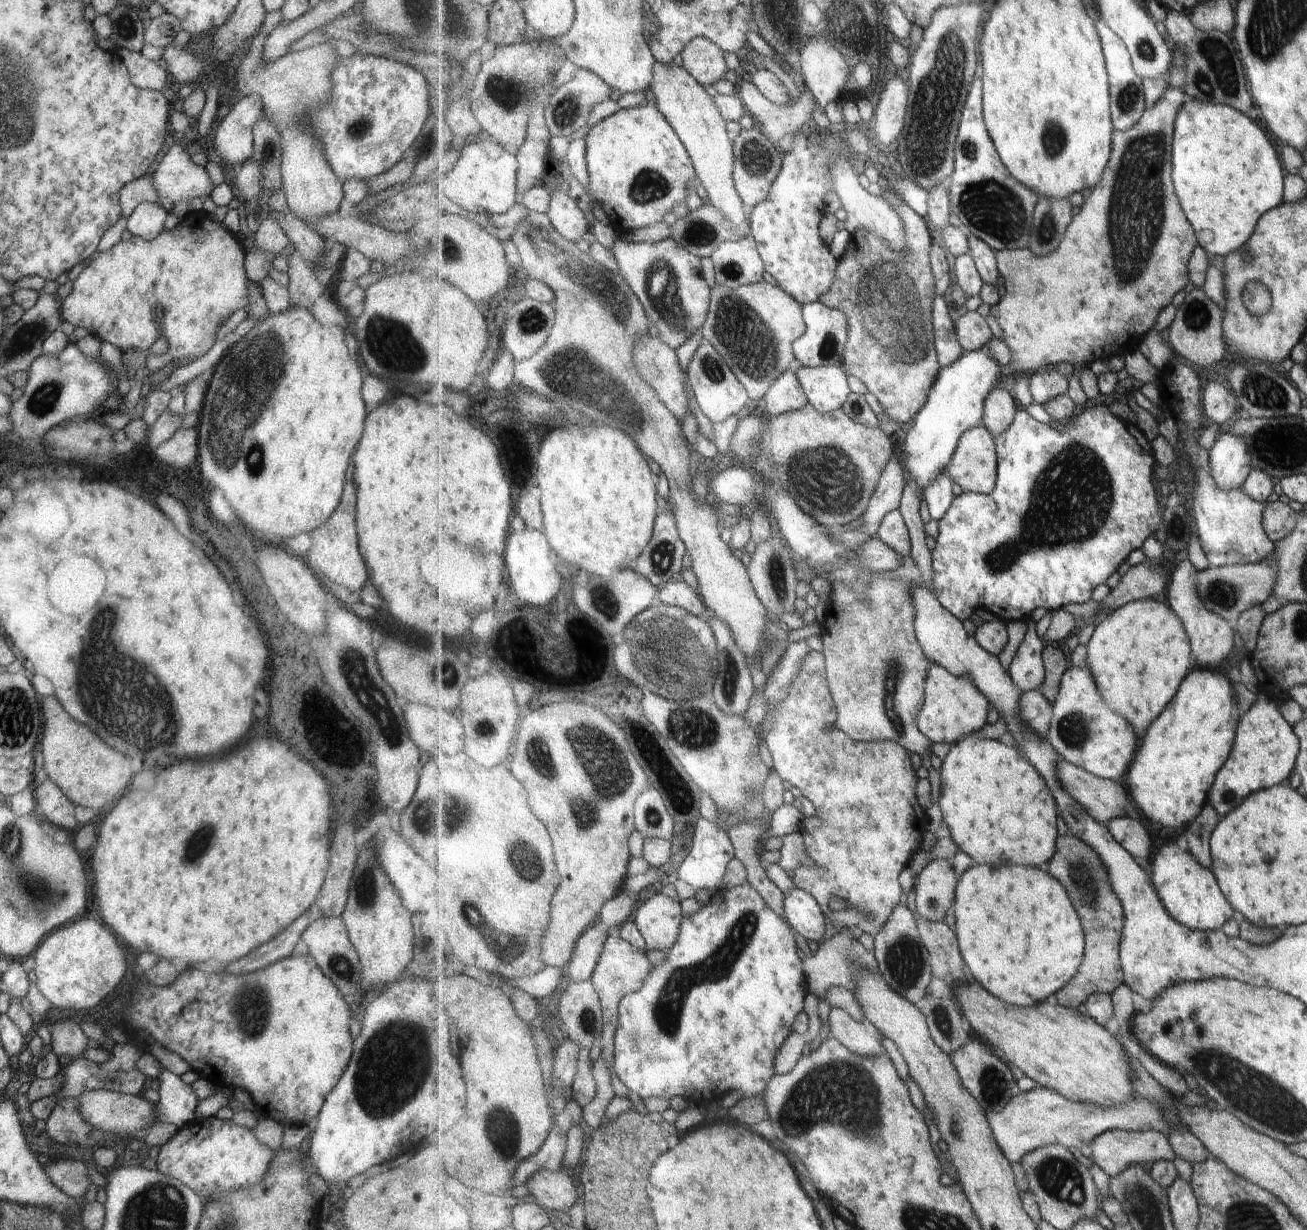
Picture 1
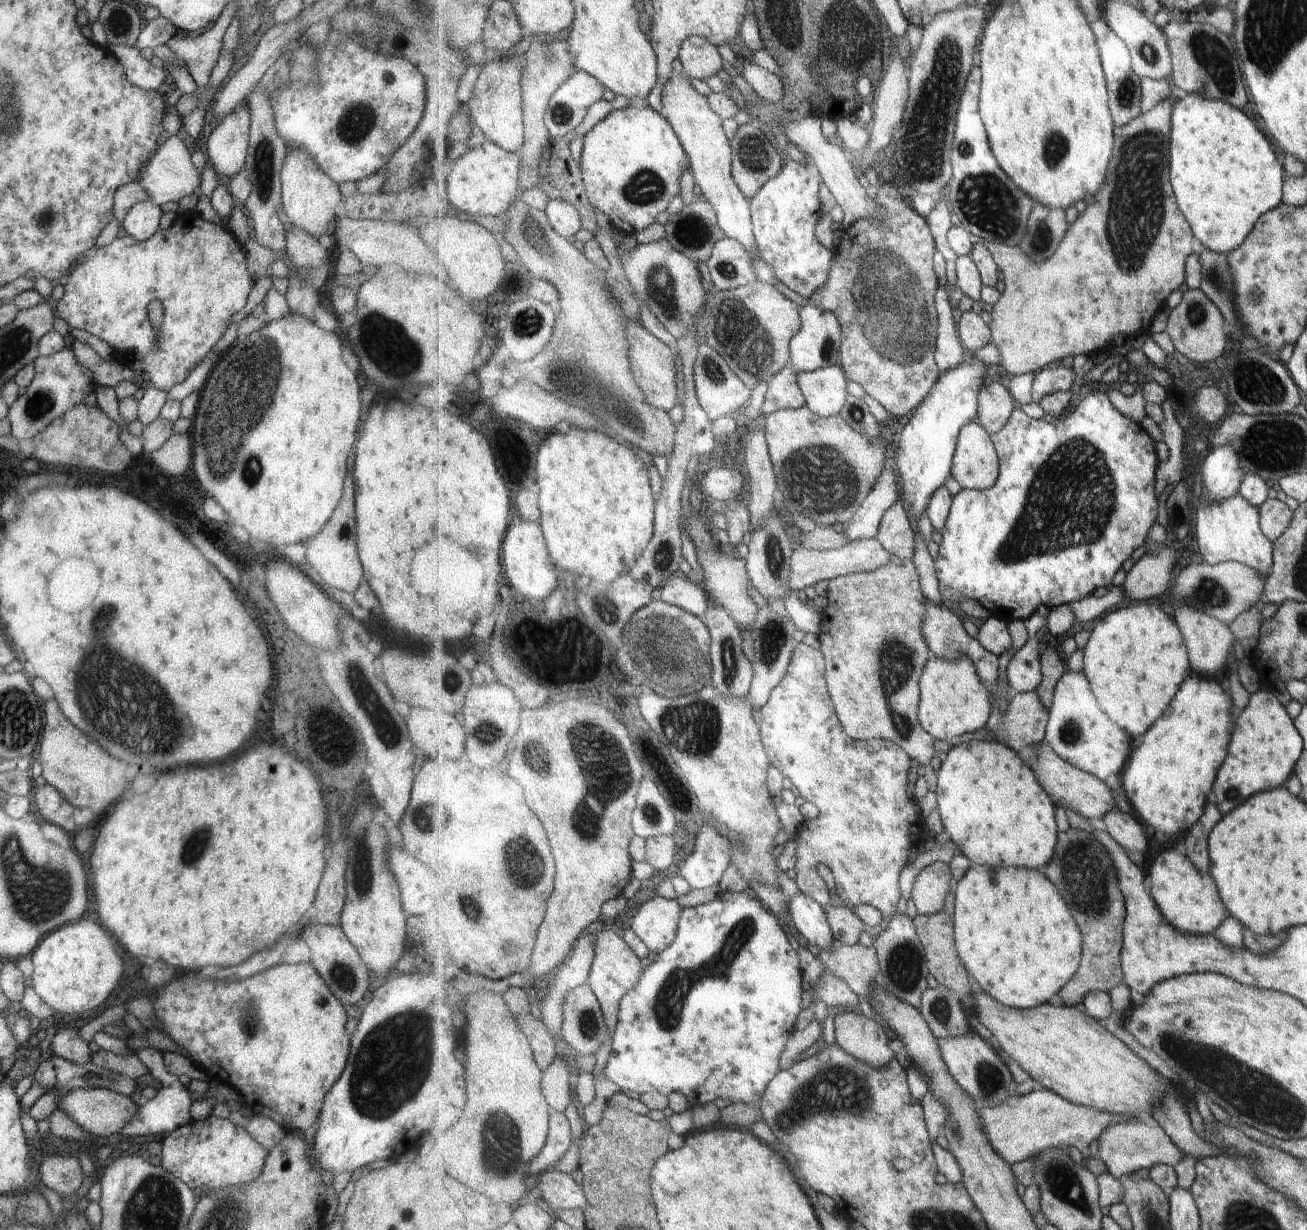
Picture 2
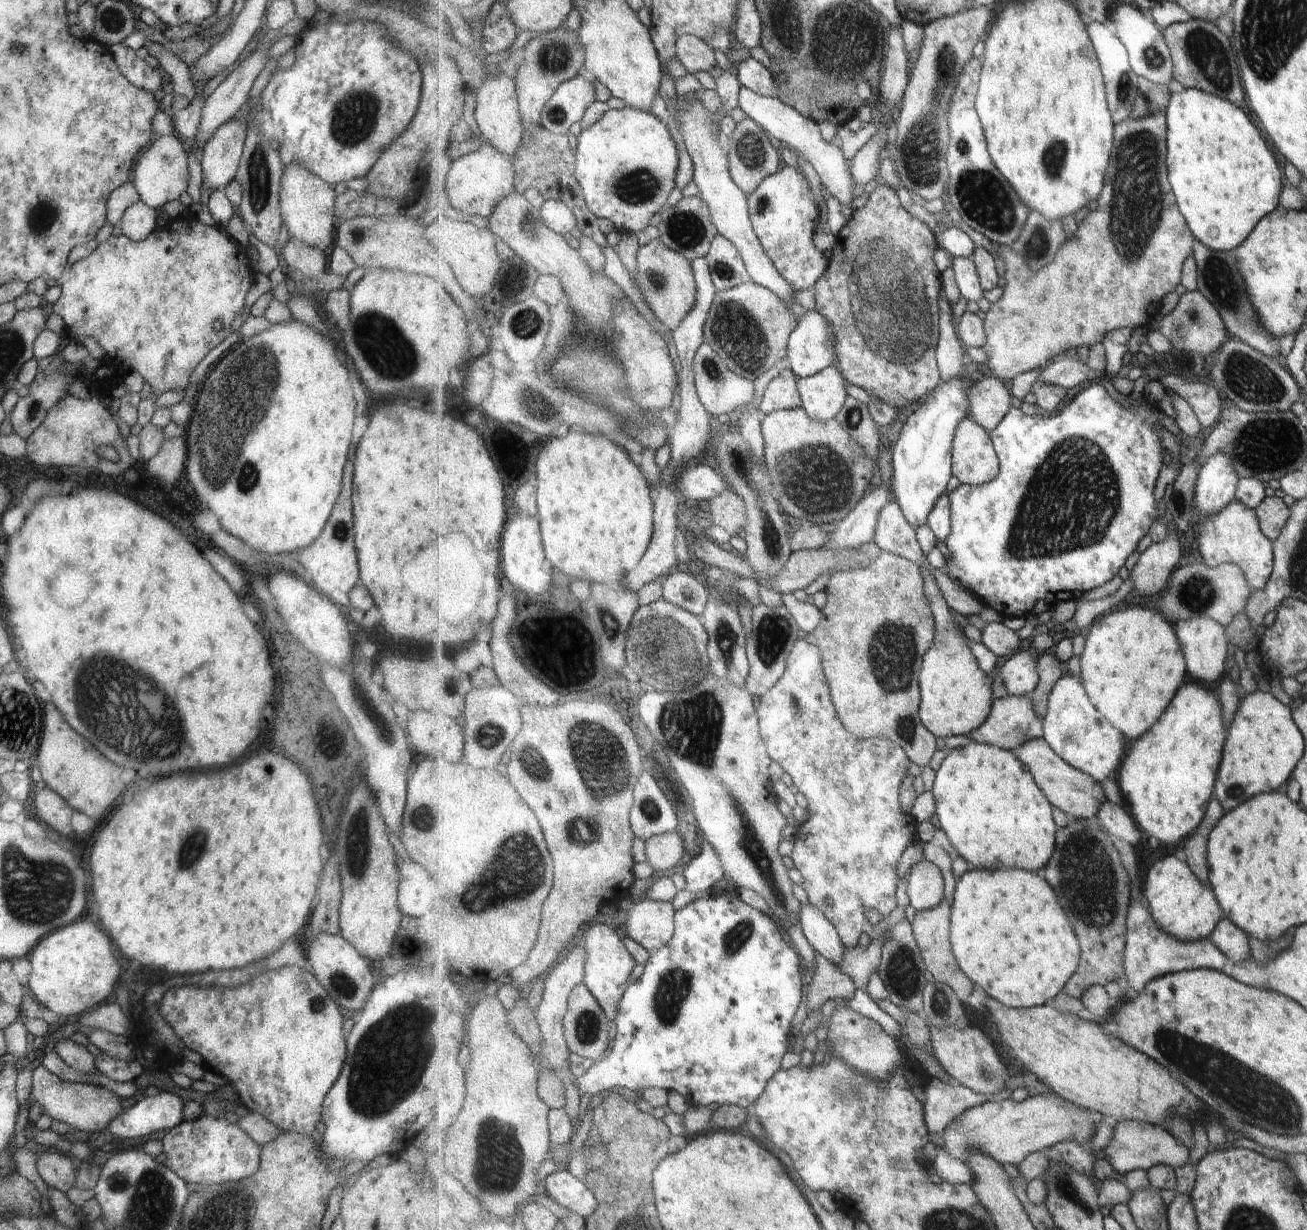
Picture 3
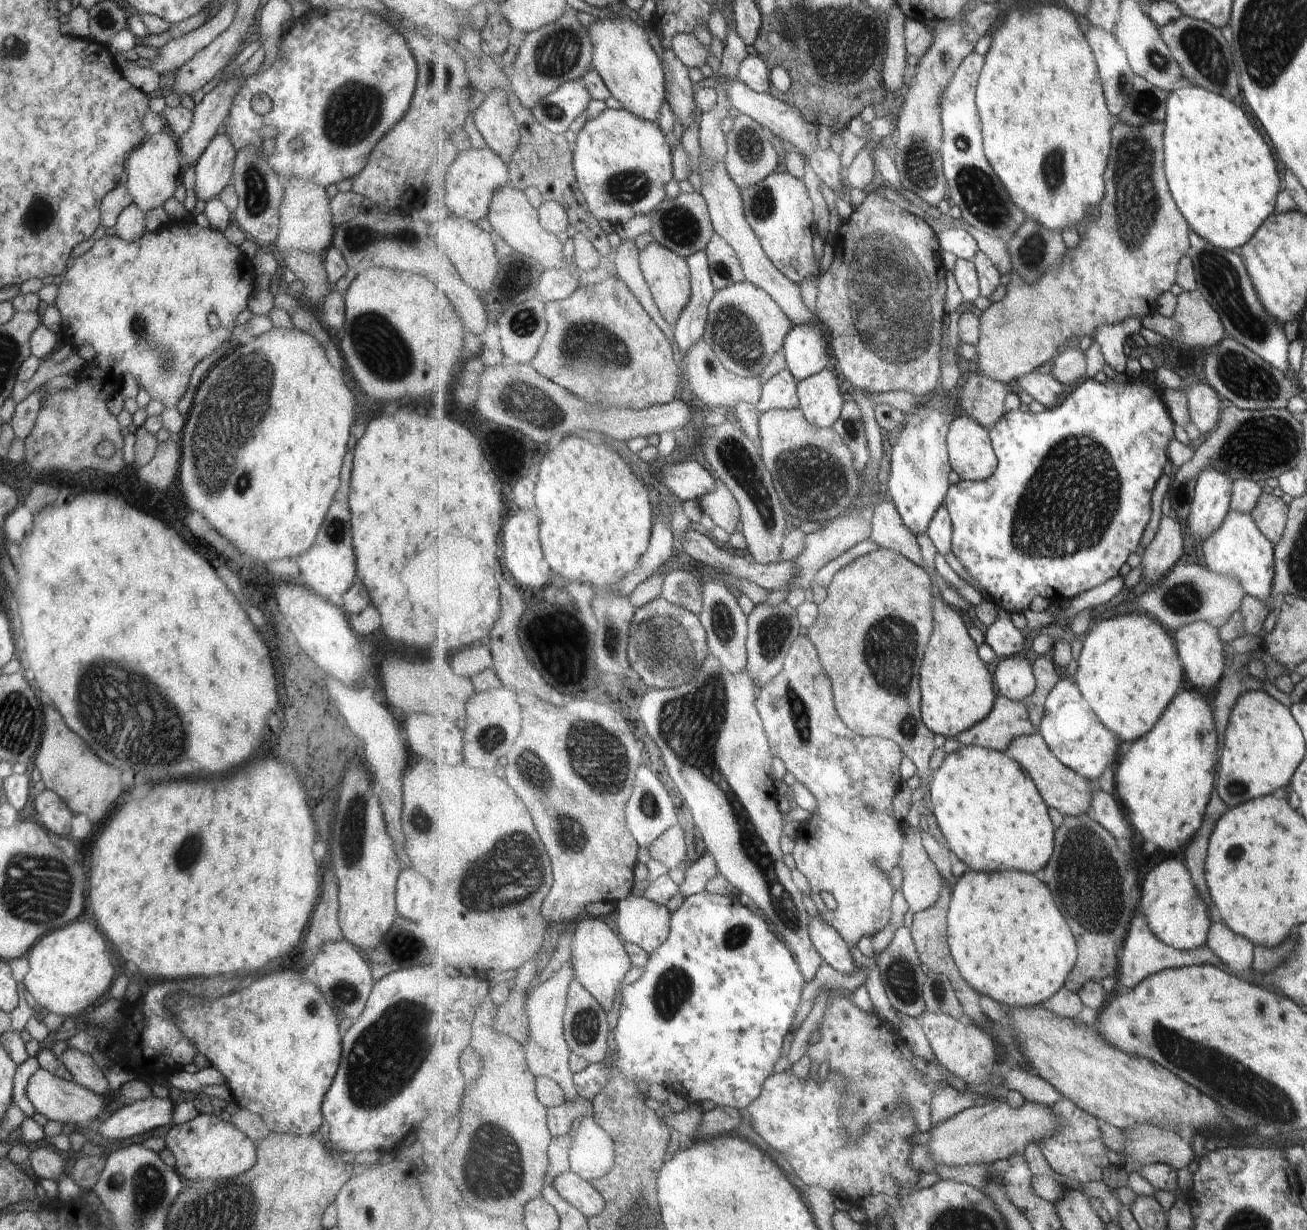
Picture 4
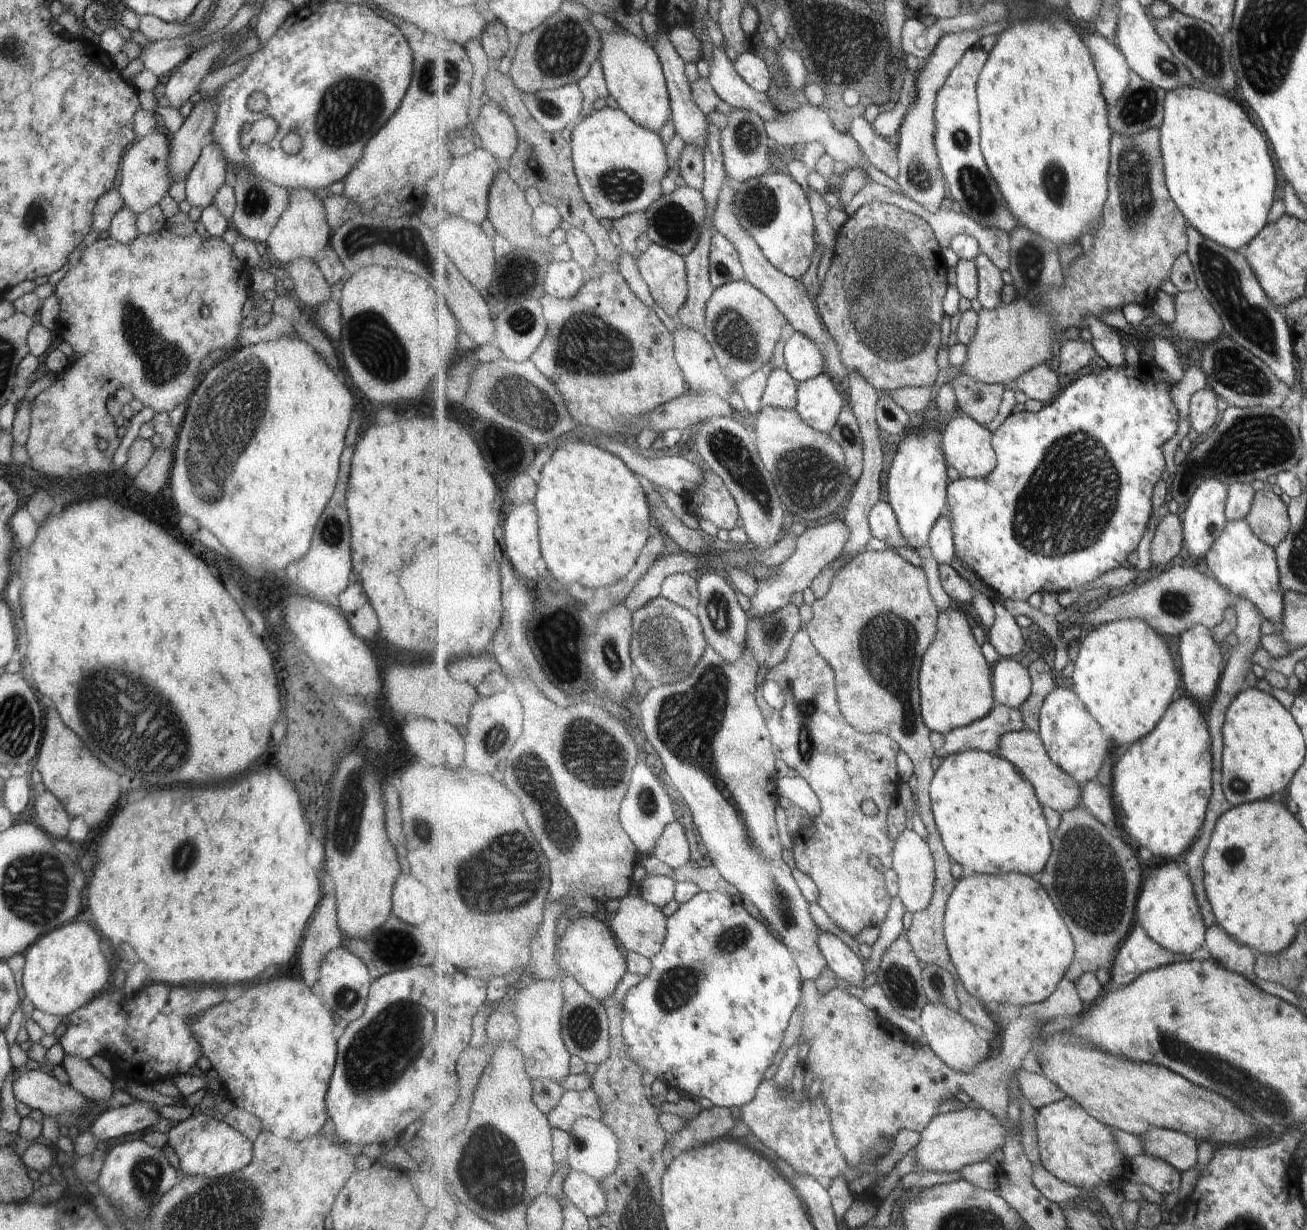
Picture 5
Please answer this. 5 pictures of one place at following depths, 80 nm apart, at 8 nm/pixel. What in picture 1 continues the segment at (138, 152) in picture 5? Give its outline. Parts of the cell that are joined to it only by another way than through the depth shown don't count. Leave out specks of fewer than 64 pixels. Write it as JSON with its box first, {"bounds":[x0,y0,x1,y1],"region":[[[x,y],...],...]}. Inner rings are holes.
{"bounds":[152,144,214,203],"region":[[[177,144],[169,146],[157,169],[152,172],[152,185],[159,198],[173,203],[206,198],[214,187],[205,167],[195,165]]]}

